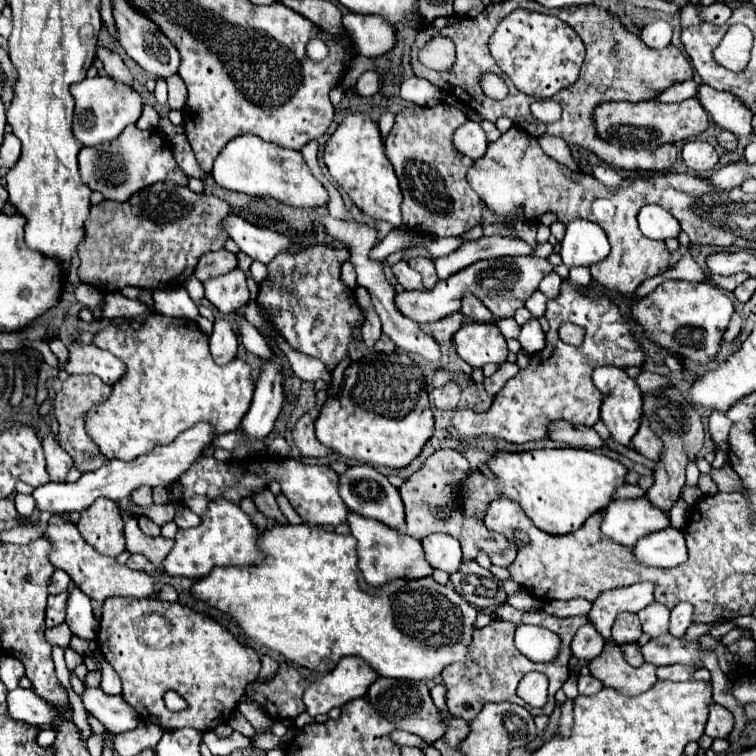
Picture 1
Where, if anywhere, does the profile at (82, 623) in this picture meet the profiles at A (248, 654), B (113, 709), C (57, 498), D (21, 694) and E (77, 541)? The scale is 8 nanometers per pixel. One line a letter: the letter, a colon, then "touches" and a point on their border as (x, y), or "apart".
A: touches (98, 630)
B: apart
C: apart
D: apart
E: touches (84, 593)

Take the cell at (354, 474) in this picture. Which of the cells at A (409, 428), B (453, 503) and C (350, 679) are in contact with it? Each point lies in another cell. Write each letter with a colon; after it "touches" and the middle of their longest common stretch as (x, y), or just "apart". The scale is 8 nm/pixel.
A: touches (367, 465)
B: touches (404, 508)
C: apart

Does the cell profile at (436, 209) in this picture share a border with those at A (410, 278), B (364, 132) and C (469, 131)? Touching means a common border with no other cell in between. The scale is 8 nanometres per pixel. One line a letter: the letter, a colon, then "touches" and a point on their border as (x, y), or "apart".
A: apart
B: touches (398, 181)
C: touches (454, 144)

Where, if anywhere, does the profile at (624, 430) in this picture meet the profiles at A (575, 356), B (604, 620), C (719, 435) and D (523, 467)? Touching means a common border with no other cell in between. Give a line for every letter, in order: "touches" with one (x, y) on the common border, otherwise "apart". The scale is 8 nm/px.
A: touches (597, 386)
B: apart
C: apart
D: apart

